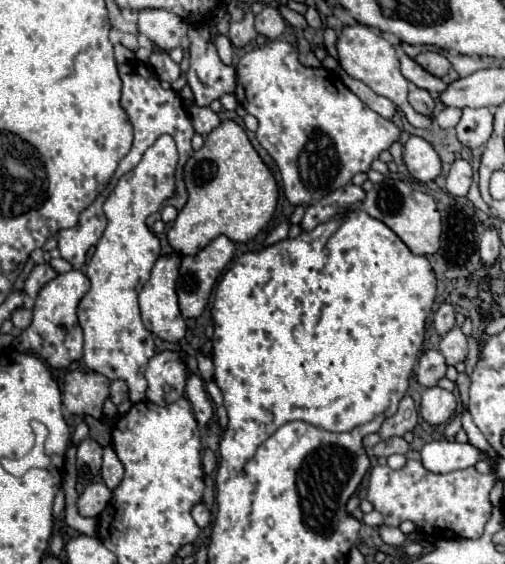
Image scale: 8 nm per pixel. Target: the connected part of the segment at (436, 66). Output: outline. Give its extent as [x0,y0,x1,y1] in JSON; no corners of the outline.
[416,51,450,77]

